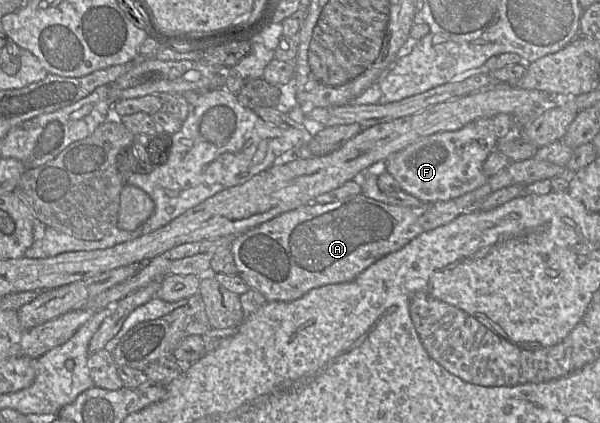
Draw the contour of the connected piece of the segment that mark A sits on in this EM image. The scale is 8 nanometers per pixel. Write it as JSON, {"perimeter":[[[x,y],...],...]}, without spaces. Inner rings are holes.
{"perimeter":[[[531,157],[511,162],[505,169],[490,177],[484,185],[462,196],[449,201],[422,203],[417,207],[386,204],[368,198],[362,193],[328,204],[309,202],[236,235],[230,245],[230,250],[238,270],[237,274],[251,289],[259,291],[268,302],[291,302],[301,298],[312,289],[353,281],[373,263],[400,250],[418,235],[446,225],[463,213],[477,210],[478,205],[494,191],[515,184],[527,186],[565,173],[565,170],[566,168],[551,162]]]}

